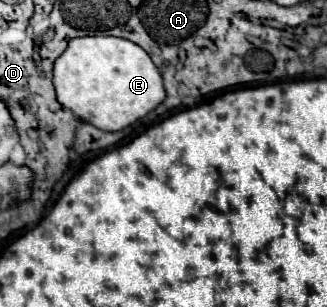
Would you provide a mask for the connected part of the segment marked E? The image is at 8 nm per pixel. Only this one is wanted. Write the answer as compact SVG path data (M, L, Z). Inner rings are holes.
M110 35L70 39L66 51L54 63L54 87L64 107L102 131L120 131L132 125L166 97L162 75L150 55L140 45Z

